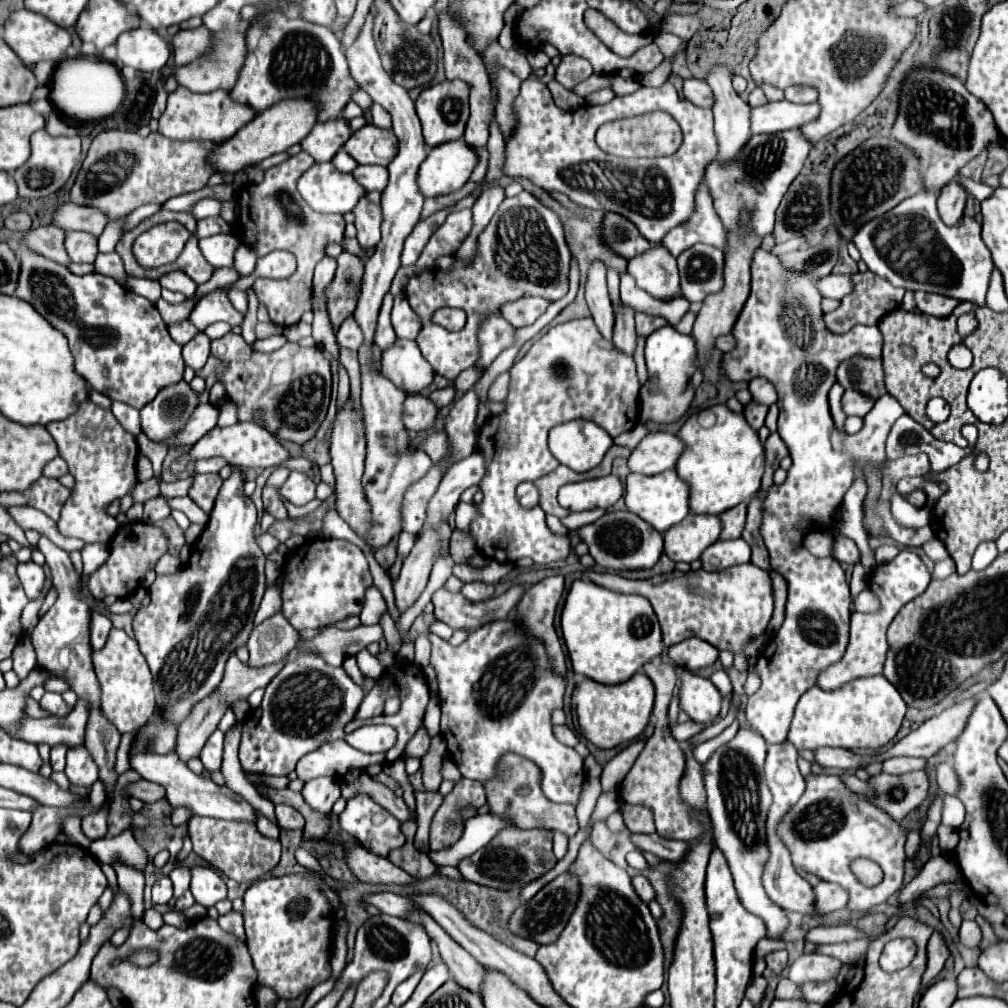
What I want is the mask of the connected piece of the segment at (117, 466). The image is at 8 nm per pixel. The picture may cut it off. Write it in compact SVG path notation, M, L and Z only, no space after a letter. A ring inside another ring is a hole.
M86 401L66 421L54 421L46 425L46 429L54 437L58 453L68 463L68 471L76 481L70 499L66 499L60 511L60 533L84 539L86 543L110 543L118 529L118 521L110 517L106 509L114 499L122 499L136 481L136 437L114 419L112 411L104 411L92 401Z

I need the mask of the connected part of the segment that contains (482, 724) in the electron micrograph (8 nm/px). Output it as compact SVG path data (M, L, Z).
M508 615L506 619L498 619L498 623L486 623L486 627L472 631L468 639L458 647L452 647L448 641L432 633L428 635L428 639L432 643L430 665L436 671L438 697L442 707L440 733L446 739L448 753L452 755L462 777L476 779L482 783L490 781L498 775L502 755L516 753L538 765L540 789L544 789L544 795L550 801L554 803L570 801L570 805L578 805L578 795L584 789L586 773L582 769L580 755L572 747L562 745L552 733L550 715L554 709L562 709L564 679L562 675L554 675L554 671L550 671L550 659L546 659L546 647L542 647L538 639L526 639L526 635L522 635L522 631L514 627L514 615Z

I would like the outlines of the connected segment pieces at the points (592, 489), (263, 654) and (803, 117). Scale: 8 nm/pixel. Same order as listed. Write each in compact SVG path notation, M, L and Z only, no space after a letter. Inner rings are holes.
M616 475L566 483L558 491L558 503L568 511L608 509L622 497L622 483Z
M282 613L256 625L248 639L250 667L262 667L278 663L286 653L290 653L298 643L298 631L284 619Z
M774 101L752 109L752 133L776 133L798 129L820 115L818 103L794 105L790 101Z

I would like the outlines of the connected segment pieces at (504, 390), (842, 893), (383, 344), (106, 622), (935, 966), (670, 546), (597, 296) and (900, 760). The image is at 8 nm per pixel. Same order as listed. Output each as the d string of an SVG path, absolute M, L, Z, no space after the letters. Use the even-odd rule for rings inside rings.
M502 373L496 377L496 381L492 383L490 391L488 391L488 401L504 401L506 395L508 395L508 385L510 385L510 379L508 379L508 373Z
M822 881L814 887L814 891L816 891L816 909L820 913L838 911L848 903L848 891L844 887L838 887L836 883Z
M386 293L382 299L382 307L378 313L378 323L376 323L376 333L374 333L374 343L380 349L392 347L396 341L396 335L394 335L394 329L390 323L390 309L392 309L392 295Z
M92 611L92 649L102 649L106 639L108 639L108 633L112 629L112 623L108 617Z
M934 931L930 941L928 941L928 967L926 967L926 973L922 977L924 985L930 985L932 979L942 971L948 955L950 955L950 951L948 951L948 945L944 941L944 935L940 931Z
M686 515L682 523L664 533L664 551L672 561L692 563L706 547L718 541L722 523L714 515Z
M602 261L590 263L588 279L586 279L586 303L590 307L592 319L600 329L602 337L612 339L614 313L608 297L608 287L606 287L606 265Z
M892 757L884 761L884 771L892 773L892 775L902 775L908 771L916 771L916 769L924 769L928 763L928 759L918 759L918 757Z

